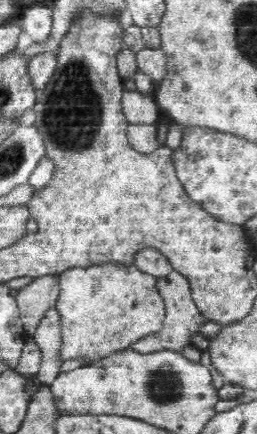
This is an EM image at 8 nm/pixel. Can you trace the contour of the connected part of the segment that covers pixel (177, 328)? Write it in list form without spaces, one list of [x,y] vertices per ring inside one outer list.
[[[173,271],[168,276],[158,278],[157,291],[163,296],[166,307],[163,327],[153,335],[133,342],[129,345],[129,348],[142,354],[158,352],[164,349],[180,352],[185,345],[191,345],[191,339],[199,333],[199,327],[203,327],[206,319],[201,315],[199,308],[193,301],[189,280],[182,276],[181,273]]]

